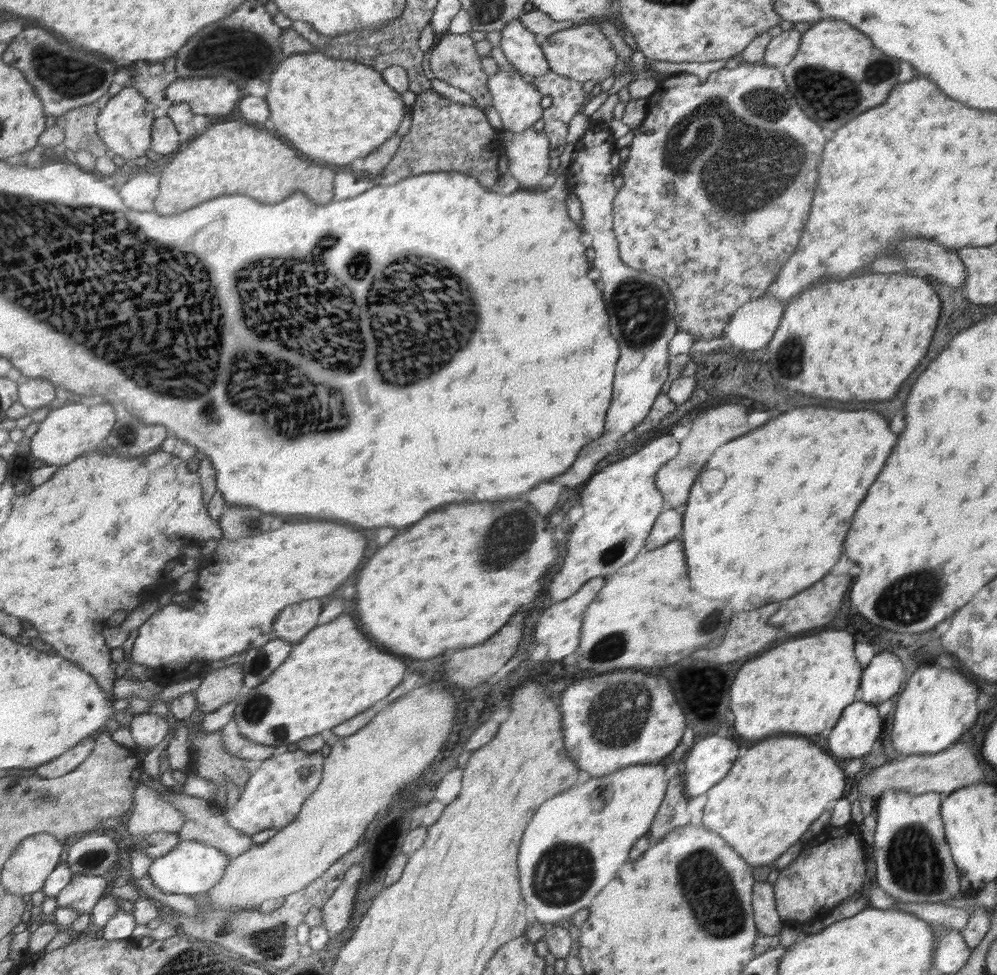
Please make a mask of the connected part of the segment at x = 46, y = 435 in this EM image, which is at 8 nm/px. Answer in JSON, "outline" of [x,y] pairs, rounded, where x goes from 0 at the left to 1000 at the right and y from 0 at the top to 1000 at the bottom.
{"outline":[[[86,410],[86,412],[67,412],[59,419],[52,421],[47,430],[40,437],[39,442],[32,448],[31,459],[33,468],[56,478],[66,478],[77,470],[88,466],[90,462],[98,462],[112,443],[114,437],[119,433],[116,421],[112,414],[96,416],[94,412],[103,410]]]}

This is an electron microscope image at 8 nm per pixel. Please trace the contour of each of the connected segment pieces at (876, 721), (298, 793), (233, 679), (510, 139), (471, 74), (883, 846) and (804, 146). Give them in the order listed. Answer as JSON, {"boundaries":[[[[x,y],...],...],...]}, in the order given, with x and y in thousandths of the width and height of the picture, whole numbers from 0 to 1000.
{"boundaries":[[[[860,718],[846,729],[847,736],[842,736],[841,743],[834,747],[830,765],[835,773],[843,777],[867,775],[875,769],[885,749],[881,726],[875,721]]],[[[298,768],[260,782],[256,786],[258,791],[241,811],[238,826],[224,831],[230,839],[230,844],[251,857],[262,851],[279,852],[291,846],[301,833],[305,822],[321,804],[326,779],[322,770],[312,772]]],[[[242,679],[211,688],[197,709],[200,732],[215,730],[233,719],[239,718],[247,696]]],[[[504,132],[508,178],[520,185],[522,193],[540,194],[552,175],[551,144],[545,134]]],[[[469,34],[447,35],[431,53],[431,70],[437,80],[446,82],[451,88],[456,88],[471,96],[477,103],[479,111],[485,115],[487,115],[487,109],[488,111],[493,109],[492,95],[488,91],[490,77],[483,74],[483,68],[481,68],[481,58],[483,57],[477,55],[475,41],[469,37]]],[[[891,809],[880,818],[877,835],[879,851],[875,882],[879,888],[881,911],[911,926],[945,926],[965,915],[963,896],[949,866],[943,841],[943,814],[913,814],[911,811]]],[[[742,63],[738,70],[725,69],[714,74],[706,84],[700,78],[690,74],[668,78],[661,90],[649,99],[651,110],[649,120],[645,123],[644,135],[636,138],[635,145],[631,148],[632,160],[627,166],[626,173],[620,175],[625,183],[625,190],[619,194],[615,205],[615,239],[621,250],[621,264],[628,273],[646,277],[650,281],[658,281],[660,285],[670,289],[674,297],[678,297],[678,330],[682,330],[680,332],[682,341],[693,343],[698,350],[716,349],[722,346],[728,332],[732,330],[734,322],[742,314],[762,306],[768,299],[768,295],[778,287],[782,275],[796,261],[796,254],[802,246],[802,240],[812,219],[814,199],[818,193],[816,183],[820,183],[820,170],[824,164],[824,152],[828,148],[828,142],[824,139],[822,129],[816,123],[812,123],[796,105],[783,71],[783,69],[768,67],[766,64],[752,66]]]]}

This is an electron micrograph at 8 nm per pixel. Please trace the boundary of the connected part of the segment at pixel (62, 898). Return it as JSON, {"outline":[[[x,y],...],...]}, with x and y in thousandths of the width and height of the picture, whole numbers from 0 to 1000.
{"outline":[[[78,897],[57,919],[58,931],[72,931],[82,936],[94,936],[100,921],[112,911],[110,898]]]}

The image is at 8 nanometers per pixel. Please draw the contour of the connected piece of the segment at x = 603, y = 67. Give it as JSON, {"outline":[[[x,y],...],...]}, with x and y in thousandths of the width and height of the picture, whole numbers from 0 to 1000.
{"outline":[[[595,23],[579,25],[547,39],[545,41],[545,55],[548,56],[549,63],[553,67],[553,74],[585,85],[589,82],[596,82],[598,86],[603,86],[607,80],[613,78],[616,67],[620,68],[620,64],[626,62],[622,61],[622,51],[618,51],[618,43],[614,43],[614,39],[610,39],[610,35],[606,35],[606,31],[602,30],[602,26]]]}

